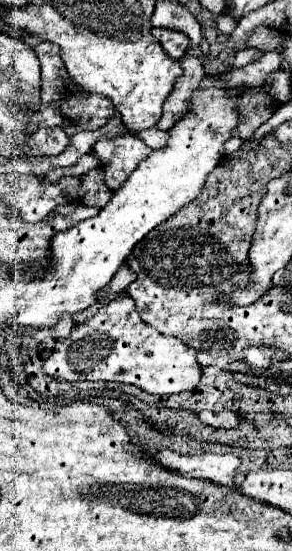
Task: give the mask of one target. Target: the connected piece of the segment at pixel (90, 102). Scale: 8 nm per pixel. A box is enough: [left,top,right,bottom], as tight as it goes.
[27,43,115,135]

